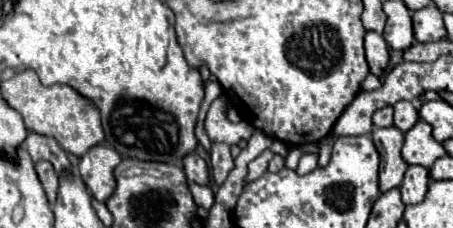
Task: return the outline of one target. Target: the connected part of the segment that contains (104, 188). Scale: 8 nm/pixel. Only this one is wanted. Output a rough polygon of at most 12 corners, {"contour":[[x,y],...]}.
{"contour":[[92,146],[78,164],[92,196],[104,202],[116,188],[120,154]]}

